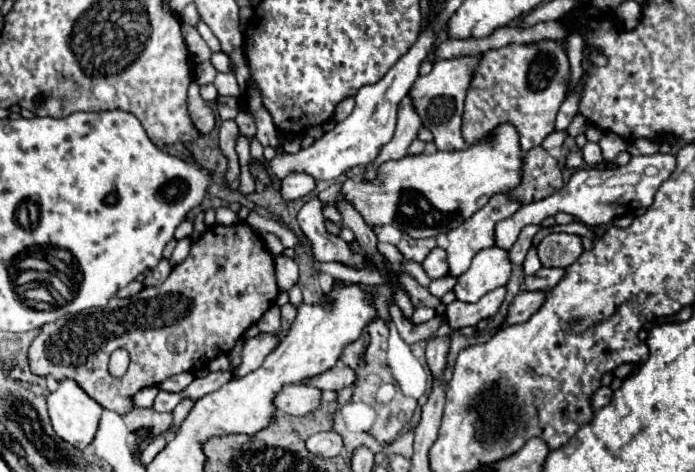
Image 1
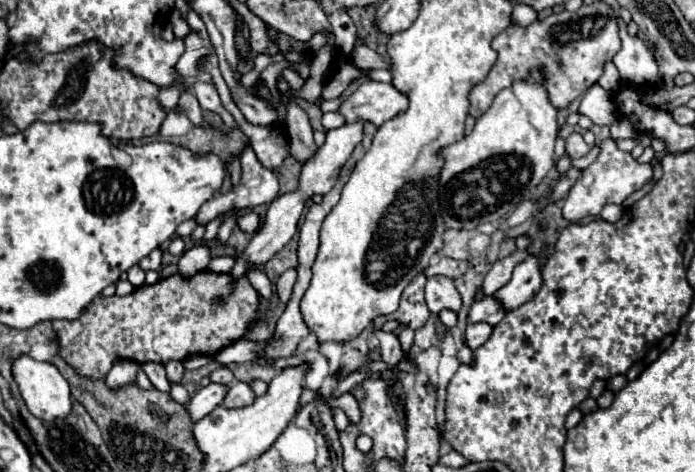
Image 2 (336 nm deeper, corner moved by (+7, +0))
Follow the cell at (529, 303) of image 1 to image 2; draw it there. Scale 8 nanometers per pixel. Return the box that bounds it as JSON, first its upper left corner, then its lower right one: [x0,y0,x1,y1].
[465,322,493,350]

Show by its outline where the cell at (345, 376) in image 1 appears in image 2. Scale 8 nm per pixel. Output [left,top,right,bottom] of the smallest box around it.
[213,338,265,366]

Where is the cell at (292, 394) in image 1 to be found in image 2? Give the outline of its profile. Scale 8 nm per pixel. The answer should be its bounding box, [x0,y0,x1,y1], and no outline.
[223,382,255,408]

